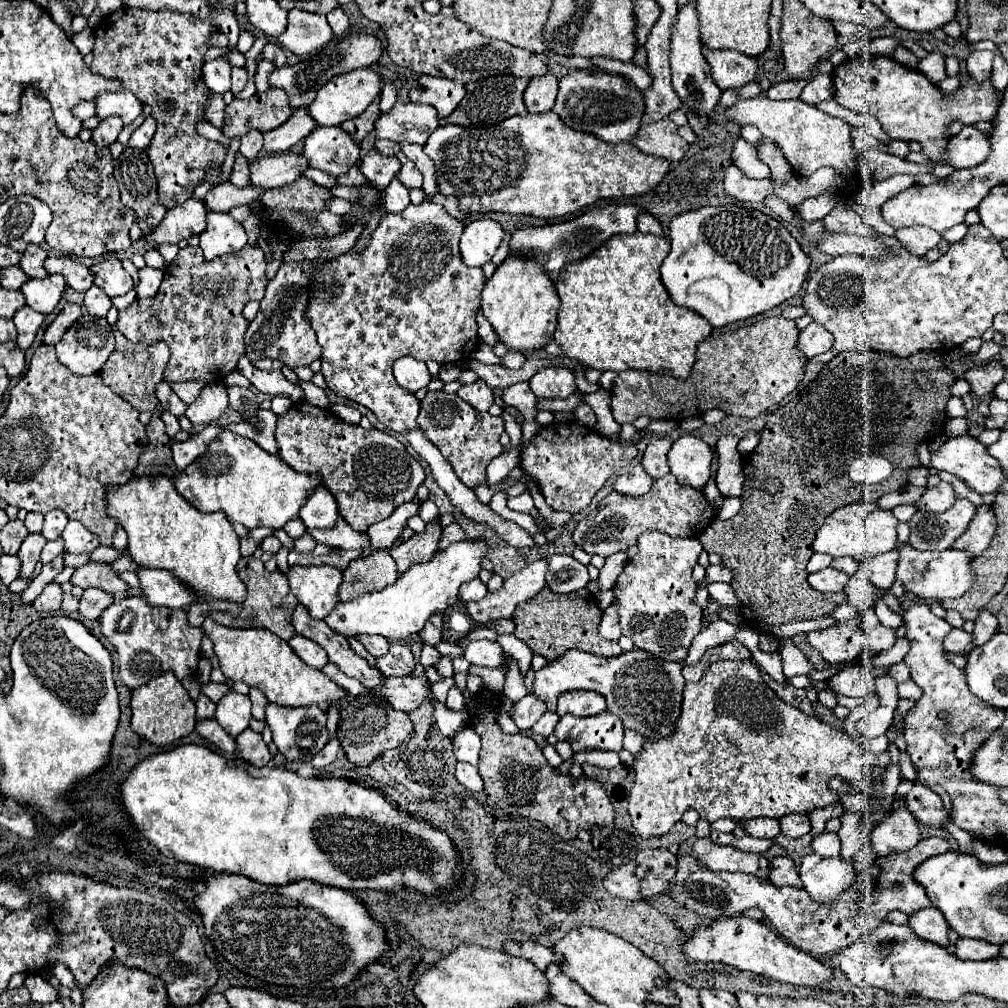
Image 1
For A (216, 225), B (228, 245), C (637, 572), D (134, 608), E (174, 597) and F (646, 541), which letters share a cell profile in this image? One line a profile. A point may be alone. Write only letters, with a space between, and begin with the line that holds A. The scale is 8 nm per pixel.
A B
C F
D
E

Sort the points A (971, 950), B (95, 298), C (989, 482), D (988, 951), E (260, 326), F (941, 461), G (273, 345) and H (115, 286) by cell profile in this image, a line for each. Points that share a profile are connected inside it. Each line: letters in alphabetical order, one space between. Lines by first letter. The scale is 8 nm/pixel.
A D
B
C F
E G
H

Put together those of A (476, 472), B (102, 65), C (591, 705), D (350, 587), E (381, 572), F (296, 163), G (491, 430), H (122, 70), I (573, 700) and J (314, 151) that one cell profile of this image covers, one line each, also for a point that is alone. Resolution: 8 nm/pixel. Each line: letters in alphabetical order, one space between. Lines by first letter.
A G
B H
C I
D E
F
J

